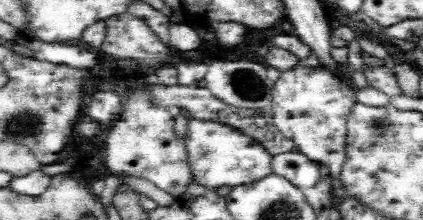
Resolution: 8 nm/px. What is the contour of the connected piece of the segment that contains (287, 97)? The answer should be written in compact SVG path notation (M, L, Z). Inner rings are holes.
M295 65L279 75L273 87L273 113L275 125L283 133L283 137L295 143L295 151L303 153L303 157L325 165L331 171L333 179L339 179L339 173L345 165L345 145L347 145L347 117L351 115L357 103L357 87L347 83L339 75L323 67L305 67Z

